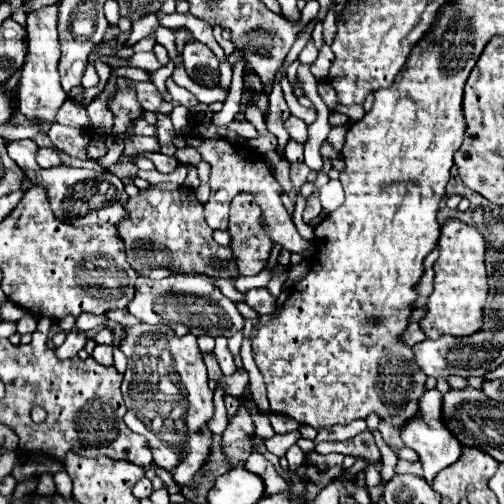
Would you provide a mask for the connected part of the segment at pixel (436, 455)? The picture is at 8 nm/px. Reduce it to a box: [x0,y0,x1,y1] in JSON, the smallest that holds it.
[400,389,462,483]

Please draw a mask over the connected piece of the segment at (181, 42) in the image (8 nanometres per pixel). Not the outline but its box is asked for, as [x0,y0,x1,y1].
[174,28,194,56]

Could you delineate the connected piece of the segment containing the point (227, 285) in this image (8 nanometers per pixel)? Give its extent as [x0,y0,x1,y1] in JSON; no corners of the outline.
[213,278,244,302]

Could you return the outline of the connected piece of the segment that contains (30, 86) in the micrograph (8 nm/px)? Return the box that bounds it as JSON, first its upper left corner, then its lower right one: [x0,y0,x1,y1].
[18,5,66,133]

